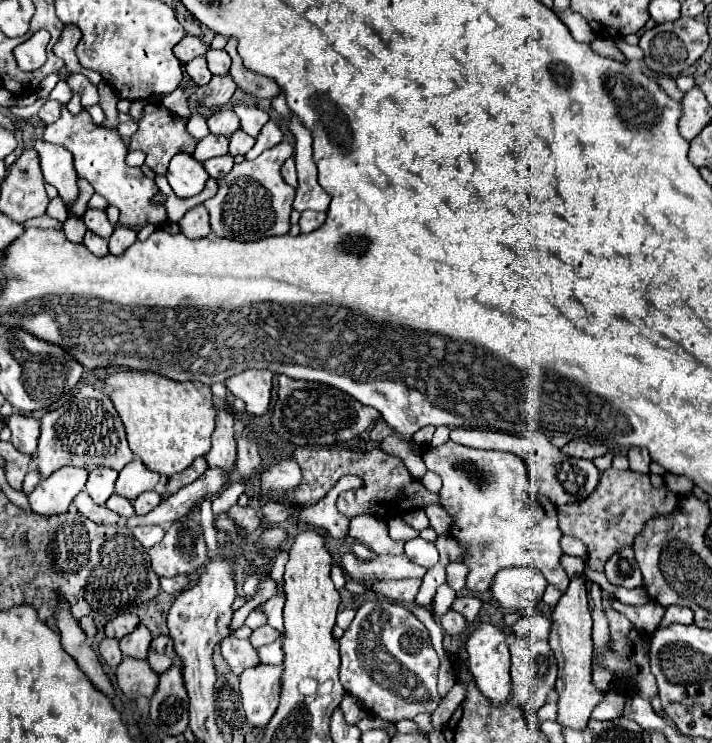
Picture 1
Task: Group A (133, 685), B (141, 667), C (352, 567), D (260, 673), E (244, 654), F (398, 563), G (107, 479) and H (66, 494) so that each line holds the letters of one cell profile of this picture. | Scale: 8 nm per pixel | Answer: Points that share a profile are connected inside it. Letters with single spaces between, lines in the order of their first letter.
A B
C F
D
E
G
H

